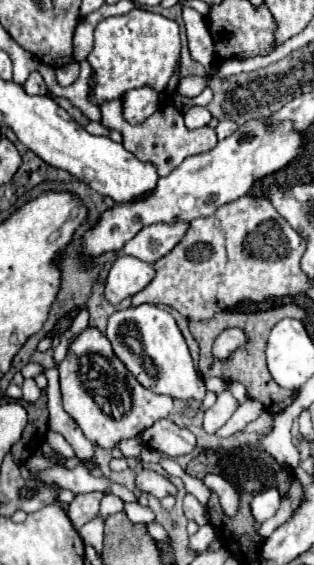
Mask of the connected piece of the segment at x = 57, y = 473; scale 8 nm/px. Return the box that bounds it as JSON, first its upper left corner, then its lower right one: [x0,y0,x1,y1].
[36,464,137,502]

